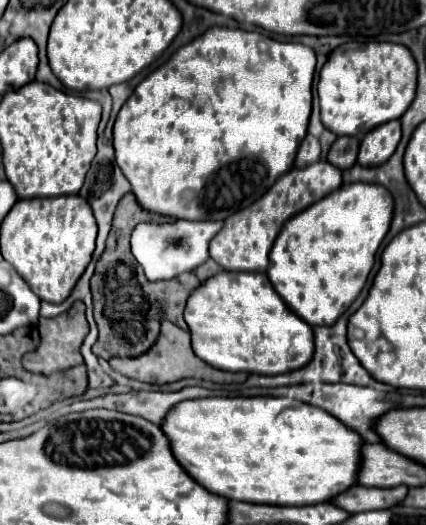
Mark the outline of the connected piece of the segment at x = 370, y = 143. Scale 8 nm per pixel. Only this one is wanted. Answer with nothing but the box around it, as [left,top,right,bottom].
[358,119,402,167]

